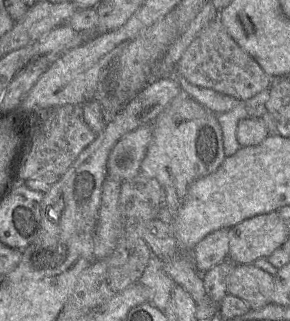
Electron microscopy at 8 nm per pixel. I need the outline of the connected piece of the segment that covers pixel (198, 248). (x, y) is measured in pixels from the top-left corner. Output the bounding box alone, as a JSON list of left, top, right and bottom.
[193,228,229,274]

